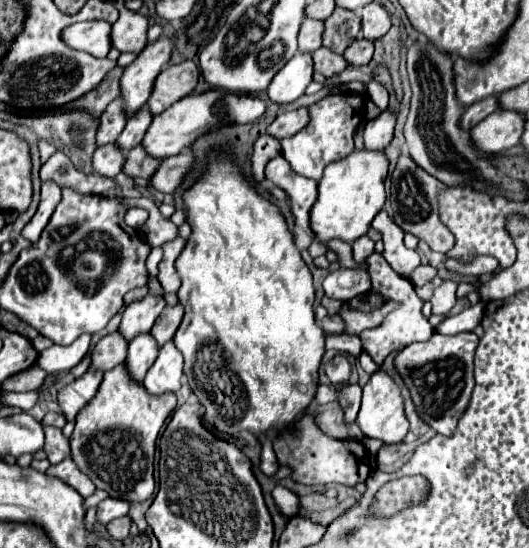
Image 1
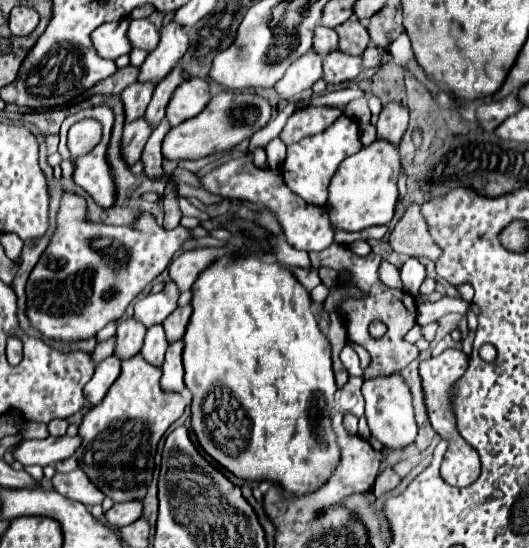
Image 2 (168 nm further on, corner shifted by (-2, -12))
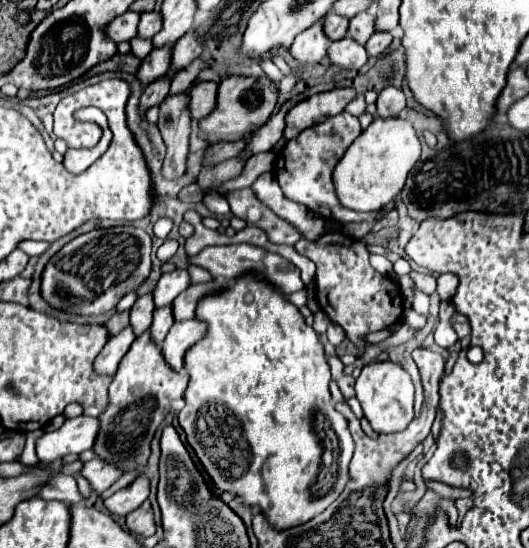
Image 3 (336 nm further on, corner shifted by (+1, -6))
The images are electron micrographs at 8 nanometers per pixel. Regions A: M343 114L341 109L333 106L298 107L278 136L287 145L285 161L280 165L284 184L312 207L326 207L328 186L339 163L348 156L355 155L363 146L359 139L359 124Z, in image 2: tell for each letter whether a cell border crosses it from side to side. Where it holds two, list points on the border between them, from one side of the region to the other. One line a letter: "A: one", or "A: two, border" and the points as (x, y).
A: two, border (342, 115), (339, 115), (324, 130), (287, 145)

